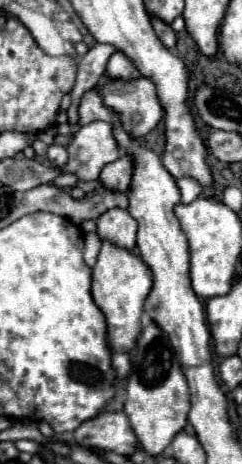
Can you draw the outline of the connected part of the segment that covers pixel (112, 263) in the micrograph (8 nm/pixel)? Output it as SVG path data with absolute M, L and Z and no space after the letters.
M103 239L97 265L93 267L91 295L107 319L107 335L113 351L131 351L135 347L135 339L141 333L141 315L149 291L151 267L147 267L137 253Z

